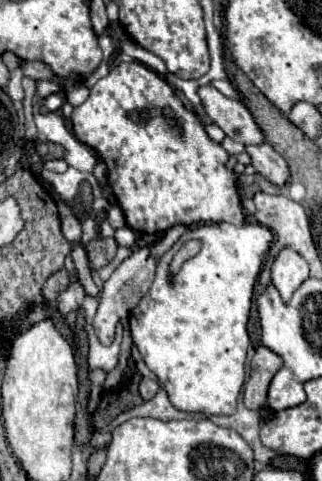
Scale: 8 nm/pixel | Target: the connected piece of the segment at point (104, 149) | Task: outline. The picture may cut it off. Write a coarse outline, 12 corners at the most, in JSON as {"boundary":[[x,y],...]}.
{"boundary":[[122,62],[72,130],[138,232],[246,224],[228,152]]}

